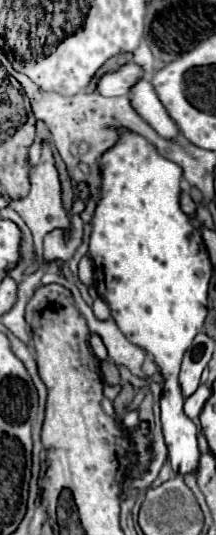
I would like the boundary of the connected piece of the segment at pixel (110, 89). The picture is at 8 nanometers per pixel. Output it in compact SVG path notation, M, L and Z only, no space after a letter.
M125 64L115 72L107 72L97 82L97 92L101 96L123 96L129 94L131 86L143 76L143 70L137 64Z

